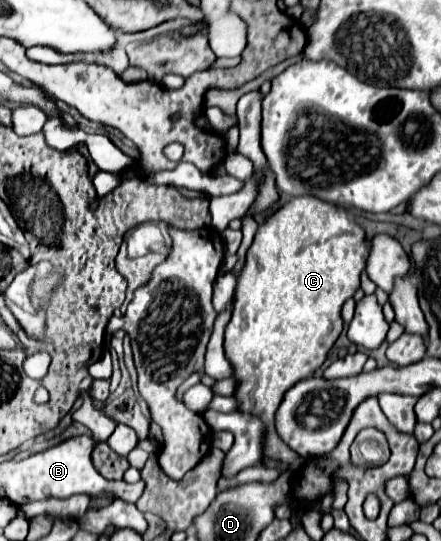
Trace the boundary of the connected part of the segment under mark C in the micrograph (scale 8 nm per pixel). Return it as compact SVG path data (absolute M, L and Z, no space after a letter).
M295 197L273 213L255 233L247 251L245 267L239 275L235 289L235 305L231 321L225 329L225 357L233 365L233 377L237 381L233 397L239 403L239 413L251 413L265 423L263 457L279 461L289 467L291 473L299 471L307 459L289 449L275 433L273 417L285 395L297 381L311 377L325 361L329 349L337 341L343 319L341 305L353 297L359 289L359 275L365 269L367 241L365 231L355 225L345 209L337 209L329 203L321 203L313 197Z

